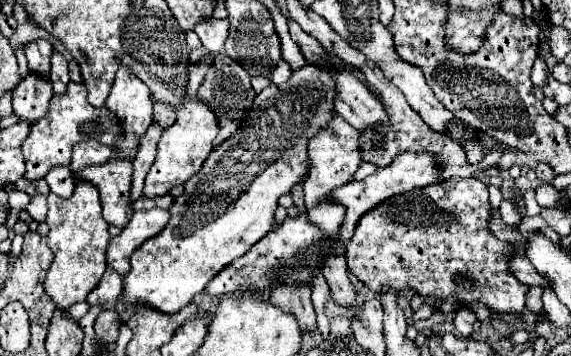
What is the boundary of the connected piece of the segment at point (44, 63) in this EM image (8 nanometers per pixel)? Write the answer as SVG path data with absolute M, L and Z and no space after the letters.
M34 41L26 45L24 55L28 59L28 69L30 73L50 79L50 59L52 59L52 45L48 41Z

